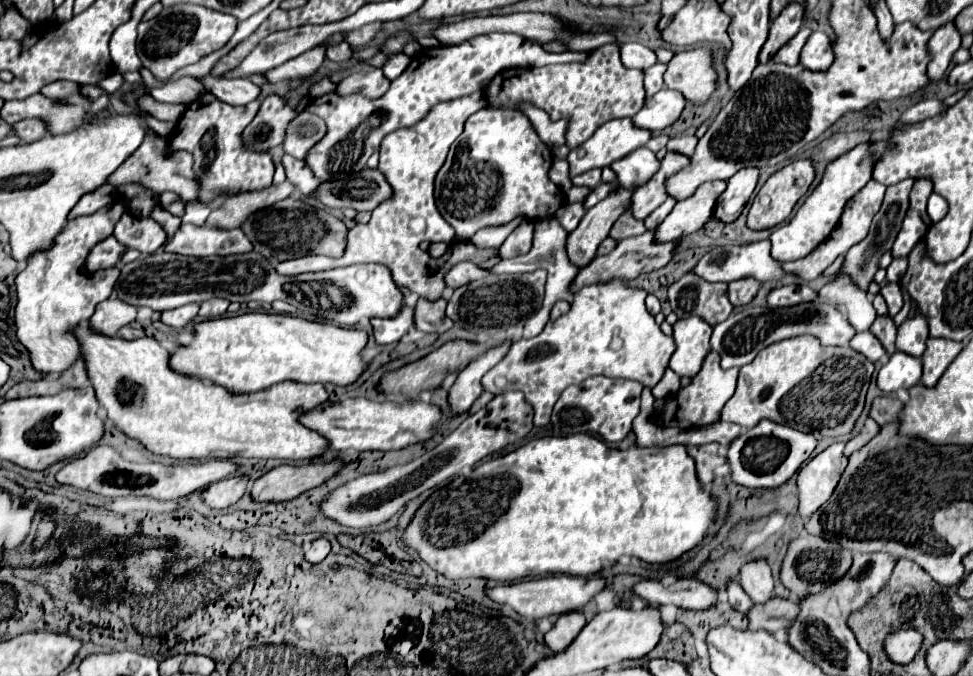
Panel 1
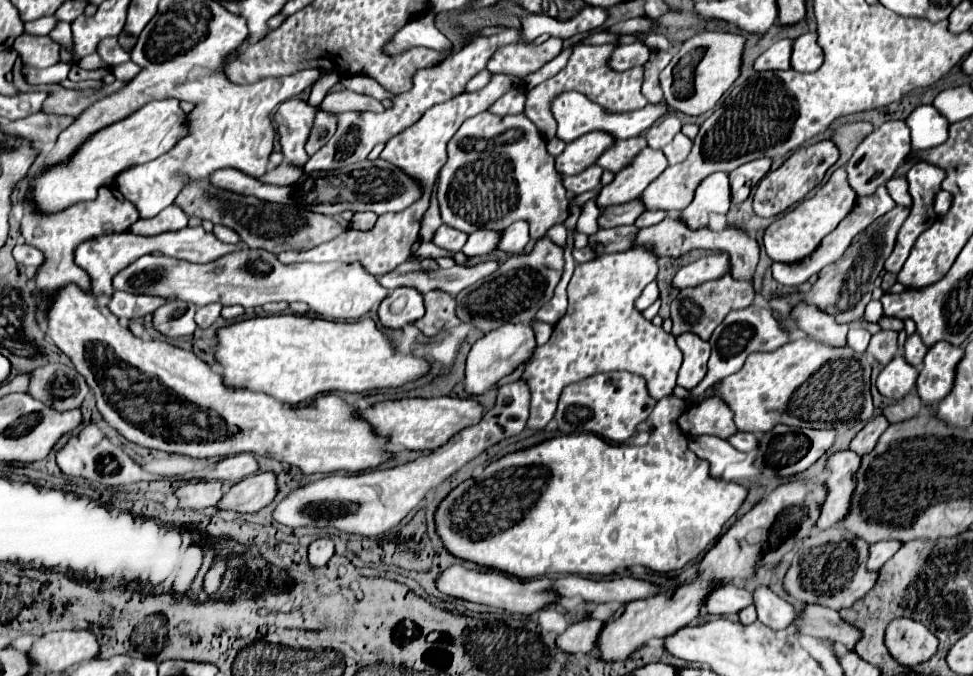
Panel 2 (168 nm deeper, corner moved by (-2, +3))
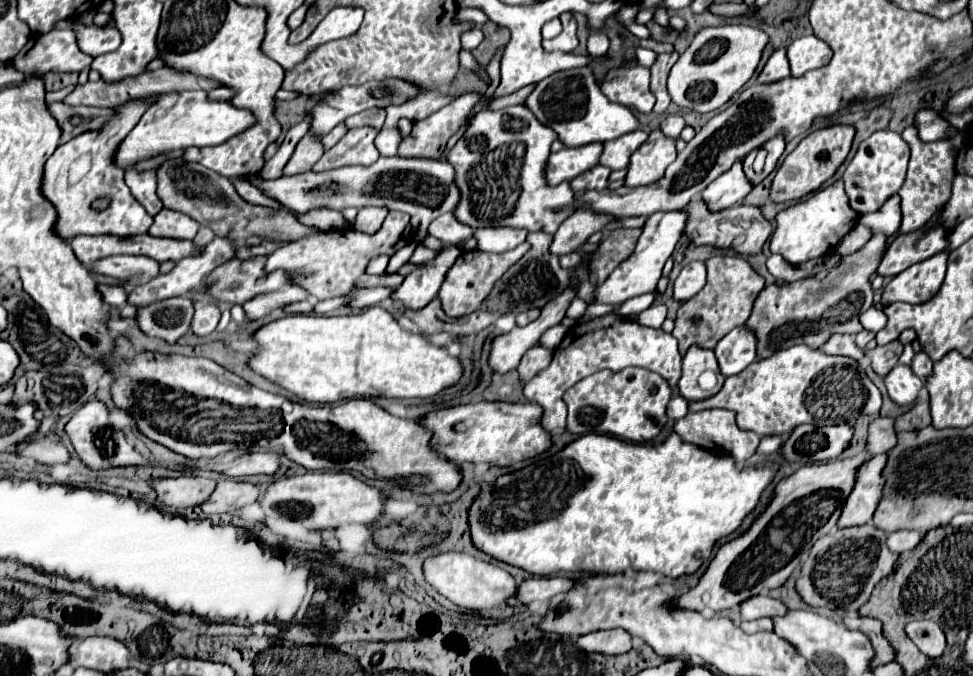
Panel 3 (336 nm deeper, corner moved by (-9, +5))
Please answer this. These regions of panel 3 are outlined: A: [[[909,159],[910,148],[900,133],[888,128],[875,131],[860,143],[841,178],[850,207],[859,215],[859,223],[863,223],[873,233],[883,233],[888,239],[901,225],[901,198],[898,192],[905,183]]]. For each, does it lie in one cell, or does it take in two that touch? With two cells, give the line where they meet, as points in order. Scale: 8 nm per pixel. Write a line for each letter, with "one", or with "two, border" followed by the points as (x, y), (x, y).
A: two, border (897, 194), (894, 194), (877, 210), (859, 216)

